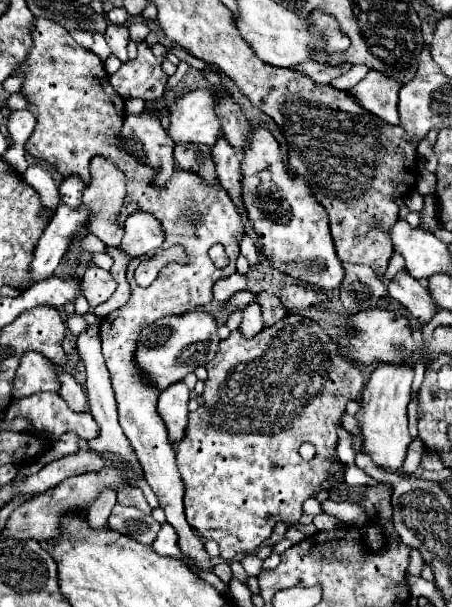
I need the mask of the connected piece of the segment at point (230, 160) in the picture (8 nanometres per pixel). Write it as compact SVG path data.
M219 137L217 143L213 145L213 161L217 167L217 177L221 187L229 193L229 197L235 201L239 207L241 217L247 221L247 213L243 207L243 197L241 197L241 161L235 153L235 149L225 141L225 137Z

